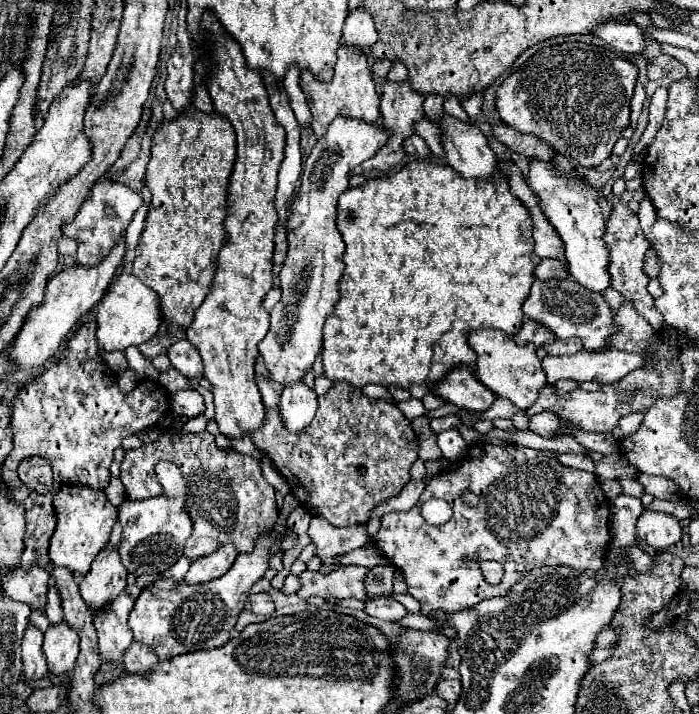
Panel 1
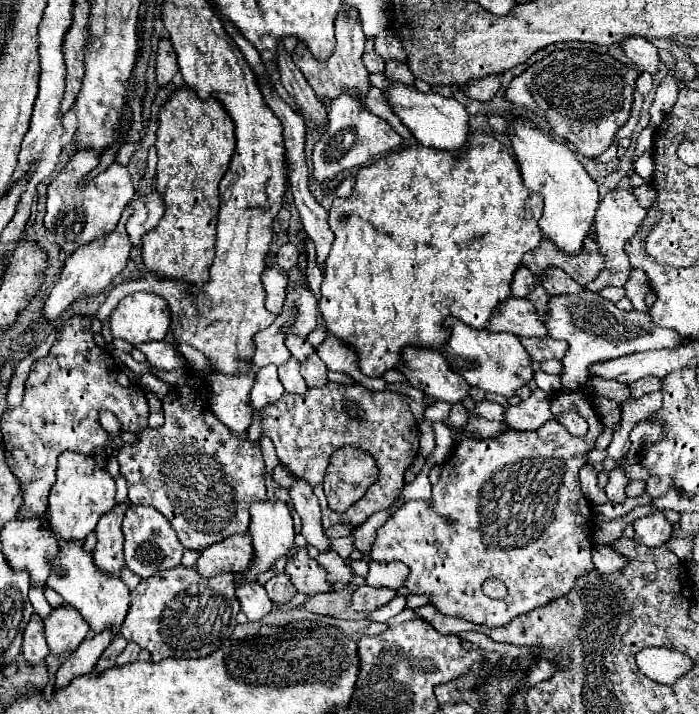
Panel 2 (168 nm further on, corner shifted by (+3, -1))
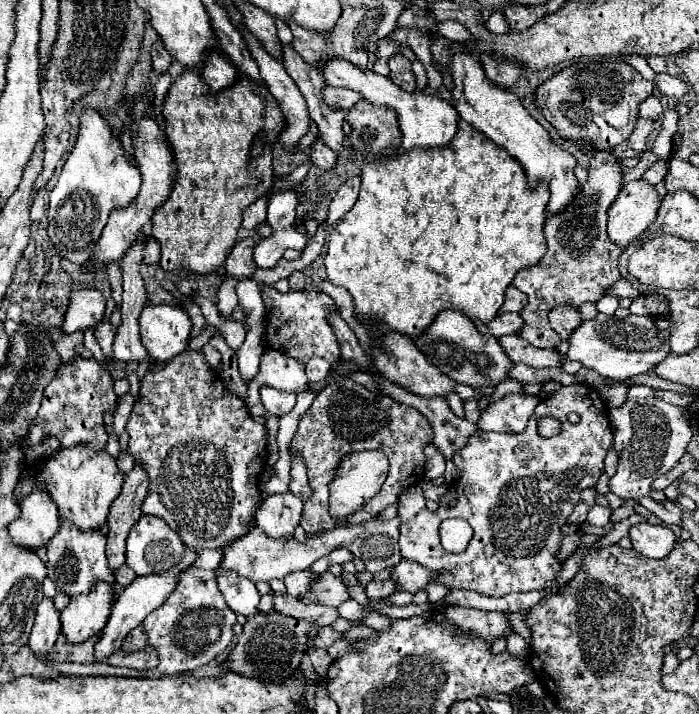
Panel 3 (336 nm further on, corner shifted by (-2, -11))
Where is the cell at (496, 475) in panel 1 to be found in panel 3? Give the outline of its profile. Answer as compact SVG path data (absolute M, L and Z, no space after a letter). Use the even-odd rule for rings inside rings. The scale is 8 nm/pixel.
M585 384L561 386L559 392L555 392L555 396L549 396L547 400L543 400L535 412L537 412L537 414L531 418L531 424L529 424L527 430L521 432L521 434L501 434L501 432L483 432L483 430L479 430L475 436L471 436L469 444L467 444L463 450L455 452L455 456L453 456L453 462L455 462L455 466L459 468L459 480L453 482L455 504L451 504L451 506L439 506L435 512L425 508L425 510L421 510L409 524L401 524L401 536L399 536L401 556L403 556L405 560L417 562L417 564L429 568L433 574L437 574L437 576L433 578L435 584L443 584L443 586L447 586L449 590L455 590L455 588L475 590L477 594L483 594L483 596L505 596L505 594L511 594L511 592L531 592L531 590L555 590L555 588L559 588L557 582L555 582L555 578L557 578L557 574L561 572L561 566L563 566L563 562L561 562L561 558L559 558L559 546L561 546L561 540L563 540L561 526L567 522L567 518L569 518L571 512L575 510L575 506L577 506L577 502L579 502L581 490L585 490L585 488L589 488L589 486L595 486L597 480L599 480L599 476L603 474L603 458L605 458L607 450L609 450L611 444L613 444L613 432L611 432L611 424L609 424L609 418L607 418L607 410L605 410L605 404L603 404L599 392L597 392L595 388L591 388L591 386L585 386ZM569 412L581 414L581 422L579 422L579 424L569 424L569 422L567 422L567 414L569 414ZM545 416L557 418L557 420L561 422L561 432L559 432L557 436L541 438L541 436L537 434L537 422L539 422L541 418L545 418ZM445 518L463 518L463 520L467 520L469 526L473 528L475 534L473 534L473 538L471 538L471 542L469 542L469 546L467 546L465 552L451 556L451 554L441 546L441 542L439 542L439 524L441 524Z

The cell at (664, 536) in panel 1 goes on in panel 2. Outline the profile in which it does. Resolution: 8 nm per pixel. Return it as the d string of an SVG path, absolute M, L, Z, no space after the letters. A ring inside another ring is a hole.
M662 512L638 518L632 526L634 526L634 540L650 548L662 546L662 542L668 542L672 536L672 524L666 520Z

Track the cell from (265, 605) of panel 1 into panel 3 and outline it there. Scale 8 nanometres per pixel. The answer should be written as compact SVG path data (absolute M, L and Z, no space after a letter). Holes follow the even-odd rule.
M215 572L217 576L217 582L219 582L219 590L223 592L225 596L225 602L241 616L253 616L257 614L257 606L259 606L259 592L255 588L255 584L247 578L241 578L233 572Z

